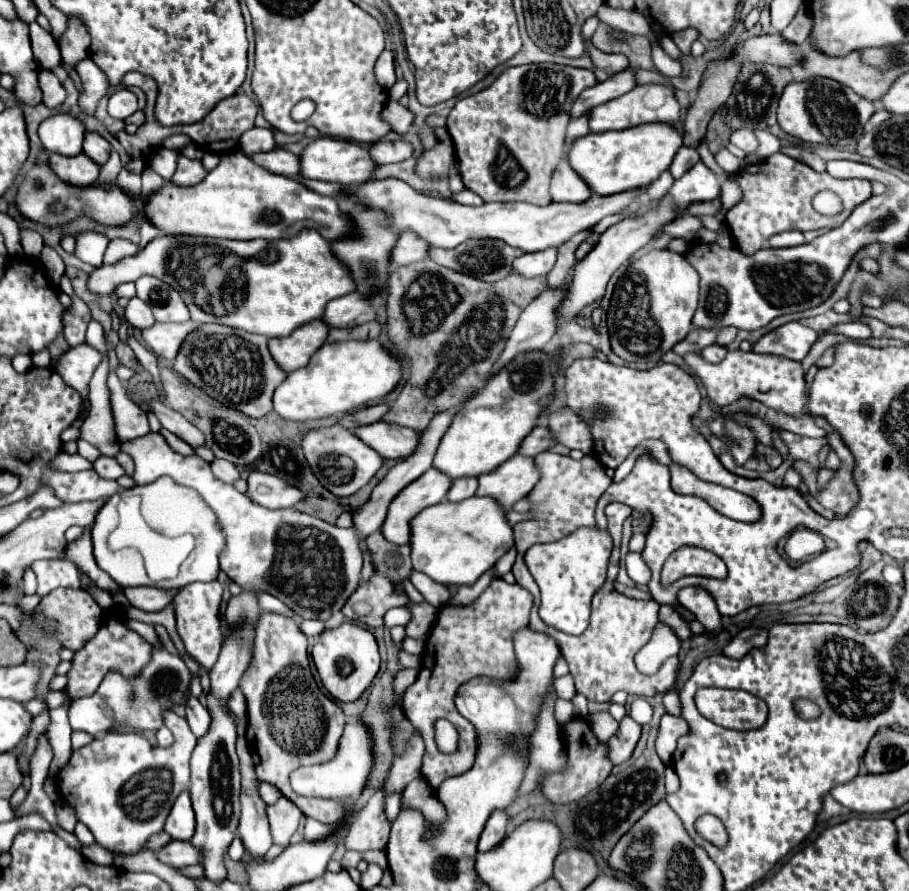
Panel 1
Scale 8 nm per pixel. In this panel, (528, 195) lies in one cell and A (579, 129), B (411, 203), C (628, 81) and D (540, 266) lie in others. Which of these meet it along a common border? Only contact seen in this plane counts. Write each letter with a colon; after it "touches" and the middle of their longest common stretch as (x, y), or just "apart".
A: touches (565, 133)
B: touches (518, 201)
C: touches (577, 97)
D: apart

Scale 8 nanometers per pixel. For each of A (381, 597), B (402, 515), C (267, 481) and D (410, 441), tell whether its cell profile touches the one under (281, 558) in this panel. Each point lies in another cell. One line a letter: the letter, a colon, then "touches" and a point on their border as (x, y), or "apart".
A: touches (351, 595)
B: touches (398, 493)
C: touches (263, 505)
D: touches (414, 450)

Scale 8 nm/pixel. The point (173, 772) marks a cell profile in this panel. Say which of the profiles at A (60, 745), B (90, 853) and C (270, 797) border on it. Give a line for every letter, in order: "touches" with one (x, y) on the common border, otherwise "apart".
A: touches (65, 763)
B: touches (104, 847)
C: apart

